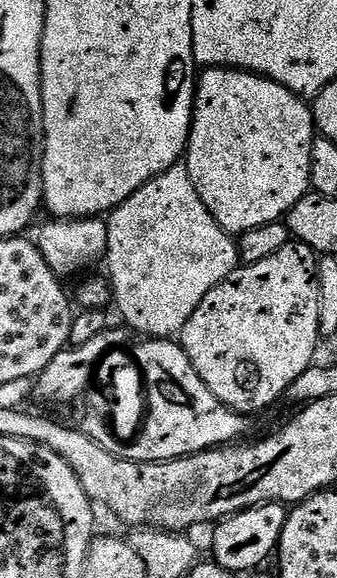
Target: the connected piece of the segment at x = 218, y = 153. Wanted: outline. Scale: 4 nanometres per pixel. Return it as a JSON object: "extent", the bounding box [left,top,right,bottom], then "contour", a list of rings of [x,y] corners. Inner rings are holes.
{"extent":[185,67,316,237],"contour":[[[209,67],[198,76],[185,162],[201,201],[205,201],[205,209],[209,209],[228,235],[238,237],[246,231],[278,223],[297,201],[301,201],[311,185],[309,157],[316,138],[315,119],[308,100],[294,95],[285,85],[266,75],[229,67]]]}

